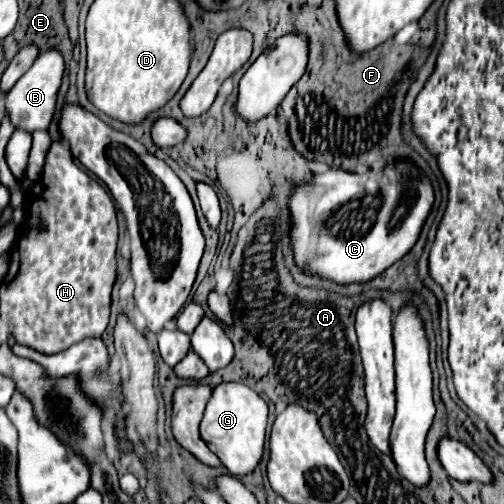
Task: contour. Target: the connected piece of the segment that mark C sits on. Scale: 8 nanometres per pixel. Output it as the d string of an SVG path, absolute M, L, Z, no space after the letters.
M398 159L392 171L384 177L364 177L352 175L348 171L328 171L314 175L312 183L294 189L290 197L290 209L294 219L292 245L296 261L302 267L308 267L310 273L332 279L334 283L364 283L384 269L402 259L418 241L420 231L434 205L434 187L424 177L410 177L410 161Z

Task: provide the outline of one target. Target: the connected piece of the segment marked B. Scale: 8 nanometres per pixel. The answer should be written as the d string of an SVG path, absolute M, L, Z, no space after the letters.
M50 49L50 51L44 51L38 55L38 59L30 67L30 71L26 71L22 75L22 79L10 89L10 93L6 97L6 113L16 123L16 127L22 127L30 133L34 133L36 129L48 129L48 125L56 113L56 99L58 99L58 91L62 85L64 69L66 69L64 57L58 49Z

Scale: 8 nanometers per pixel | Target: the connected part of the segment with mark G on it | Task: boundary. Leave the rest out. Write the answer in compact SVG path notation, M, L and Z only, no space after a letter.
M220 383L214 387L212 397L208 401L200 435L204 443L214 451L224 467L232 475L248 475L252 473L264 455L264 441L266 441L266 423L268 423L268 405L266 401L242 383Z

